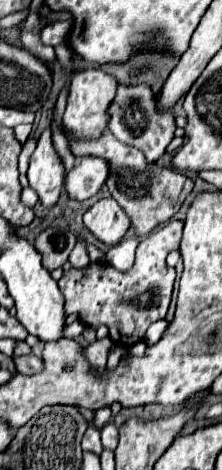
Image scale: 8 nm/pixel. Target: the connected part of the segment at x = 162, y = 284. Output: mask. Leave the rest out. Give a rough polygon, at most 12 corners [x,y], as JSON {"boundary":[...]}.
{"boundary":[[183,222],[141,238],[129,270],[63,272],[65,312],[117,346],[165,318]]}

